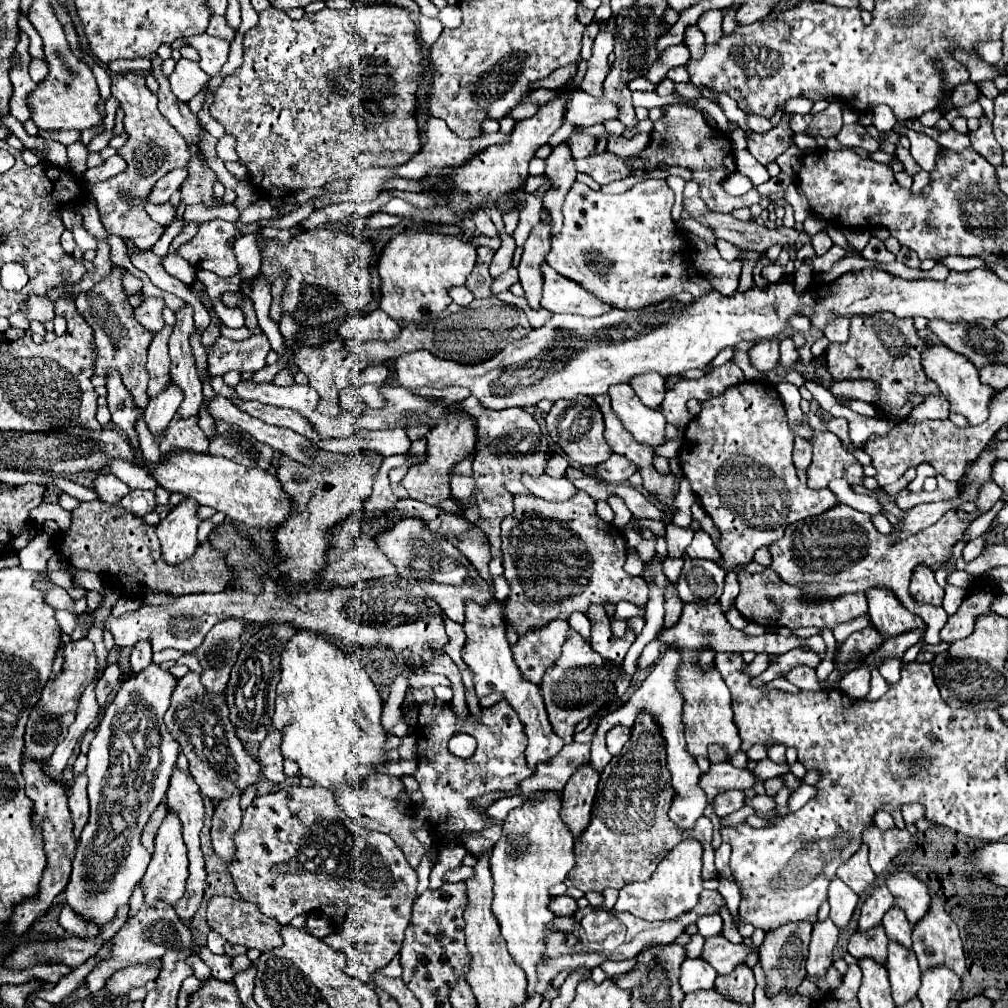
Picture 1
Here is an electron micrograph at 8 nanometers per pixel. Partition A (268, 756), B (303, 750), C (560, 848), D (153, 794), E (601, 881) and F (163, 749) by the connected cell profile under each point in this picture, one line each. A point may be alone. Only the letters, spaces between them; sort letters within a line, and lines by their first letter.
A
B
C
D F
E

